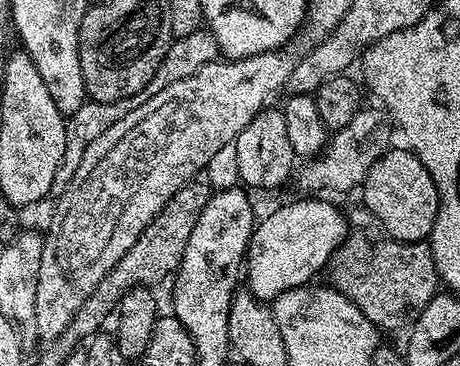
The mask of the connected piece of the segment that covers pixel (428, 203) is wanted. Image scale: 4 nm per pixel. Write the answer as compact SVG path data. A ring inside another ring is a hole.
M398 146L384 152L380 160L373 162L369 174L364 178L362 192L362 207L373 213L383 229L395 240L402 240L404 244L417 244L430 237L439 209L439 195L429 170L425 170L414 152L402 152Z

